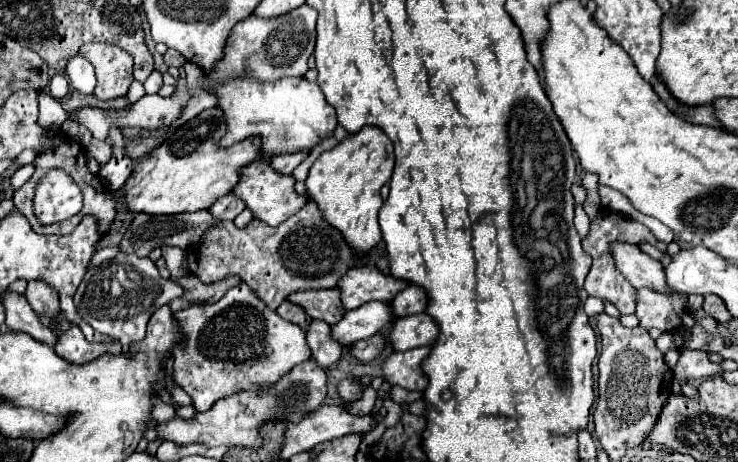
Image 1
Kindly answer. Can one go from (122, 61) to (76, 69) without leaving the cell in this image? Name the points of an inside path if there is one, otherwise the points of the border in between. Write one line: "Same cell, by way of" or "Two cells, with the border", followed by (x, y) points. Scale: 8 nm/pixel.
Two cells, with the border (79, 54), (82, 55), (82, 57), (85, 57), (88, 61), (90, 61), (90, 63), (94, 66), (95, 74), (97, 77), (97, 85), (93, 95)

